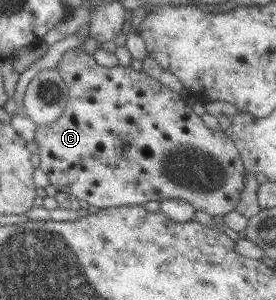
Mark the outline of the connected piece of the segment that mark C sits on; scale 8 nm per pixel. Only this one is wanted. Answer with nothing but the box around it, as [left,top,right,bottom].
[33,47,247,217]

